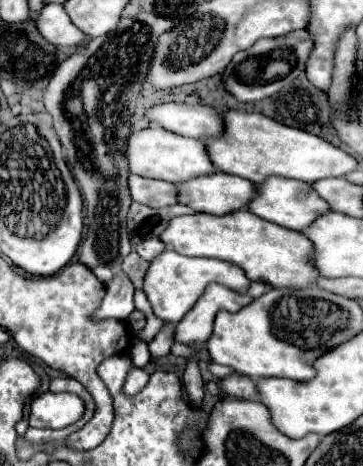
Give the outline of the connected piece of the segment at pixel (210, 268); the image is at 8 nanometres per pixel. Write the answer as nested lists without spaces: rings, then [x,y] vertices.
[[[173,249],[163,251],[157,259],[151,261],[147,273],[145,273],[145,281],[143,281],[143,291],[153,307],[153,313],[163,319],[163,321],[171,321],[177,323],[183,319],[183,315],[195,305],[195,301],[201,297],[203,289],[207,287],[207,283],[217,281],[223,283],[227,287],[231,287],[233,291],[245,291],[249,287],[249,279],[247,275],[233,263],[223,261],[223,259],[209,259],[209,257],[185,257],[179,255]]]

